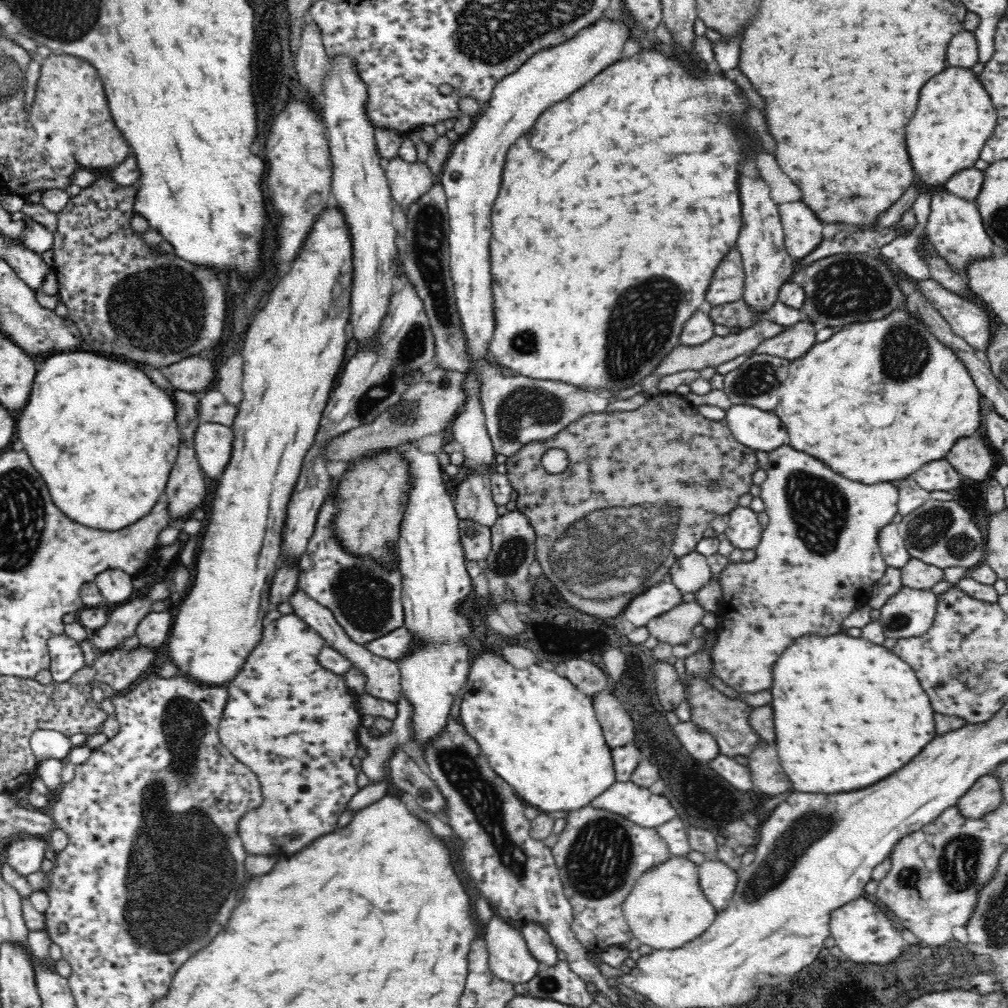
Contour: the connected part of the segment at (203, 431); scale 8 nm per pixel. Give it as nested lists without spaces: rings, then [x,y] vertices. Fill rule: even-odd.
[[[205,422],[196,430],[194,446],[202,472],[219,480],[226,466],[232,460],[234,431],[223,424]]]

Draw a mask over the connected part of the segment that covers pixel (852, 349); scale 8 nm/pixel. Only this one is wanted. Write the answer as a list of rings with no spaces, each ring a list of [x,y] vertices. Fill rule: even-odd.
[[[896,307],[888,315],[878,320],[867,320],[866,322],[855,322],[845,327],[835,329],[833,335],[823,342],[817,342],[812,345],[810,351],[804,356],[791,361],[788,372],[788,378],[782,381],[778,387],[778,404],[773,408],[782,422],[788,428],[792,446],[808,452],[812,456],[822,458],[826,464],[830,464],[836,472],[844,474],[846,478],[852,480],[860,480],[866,484],[874,484],[874,482],[882,482],[882,480],[898,480],[900,476],[908,476],[914,474],[920,466],[932,462],[932,460],[944,460],[948,456],[948,452],[954,448],[954,444],[958,444],[962,438],[970,438],[970,436],[980,436],[982,431],[981,424],[981,406],[980,391],[974,382],[973,377],[969,374],[968,368],[964,360],[958,357],[958,353],[946,343],[942,343],[938,337],[932,334],[930,327],[926,325],[926,321],[908,311],[905,307]]]

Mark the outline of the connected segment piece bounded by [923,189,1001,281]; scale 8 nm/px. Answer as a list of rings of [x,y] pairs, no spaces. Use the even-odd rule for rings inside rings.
[[[944,189],[936,191],[931,198],[930,214],[923,235],[946,264],[966,281],[966,272],[972,264],[1001,252],[986,231],[976,202],[948,194]]]

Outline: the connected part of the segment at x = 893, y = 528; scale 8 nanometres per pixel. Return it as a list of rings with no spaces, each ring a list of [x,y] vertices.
[[[896,523],[885,524],[880,528],[877,543],[888,567],[902,568],[911,558]]]

